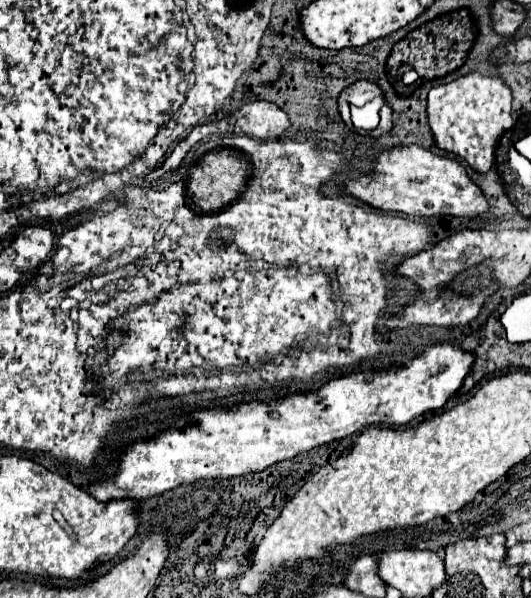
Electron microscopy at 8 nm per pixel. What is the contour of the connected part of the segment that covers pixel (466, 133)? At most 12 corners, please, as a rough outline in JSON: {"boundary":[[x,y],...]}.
{"boundary":[[468,73],[428,93],[436,145],[494,165],[510,89]]}

